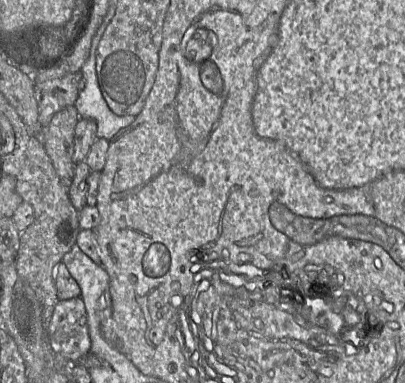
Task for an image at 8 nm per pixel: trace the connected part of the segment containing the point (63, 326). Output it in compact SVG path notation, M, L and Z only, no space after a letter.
M81 297L59 300L48 324L48 335L57 355L77 363L89 355L91 339Z

